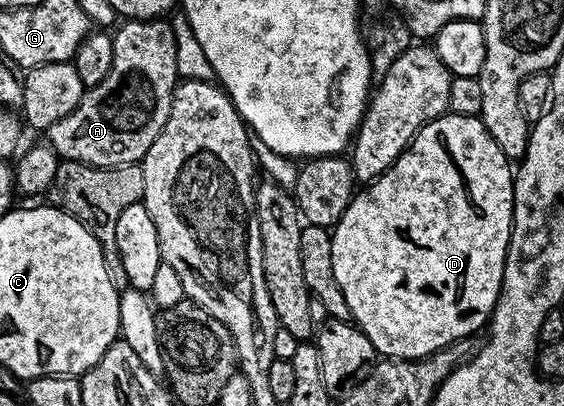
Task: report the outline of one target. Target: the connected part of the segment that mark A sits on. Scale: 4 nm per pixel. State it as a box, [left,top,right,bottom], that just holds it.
[46,19,178,167]

